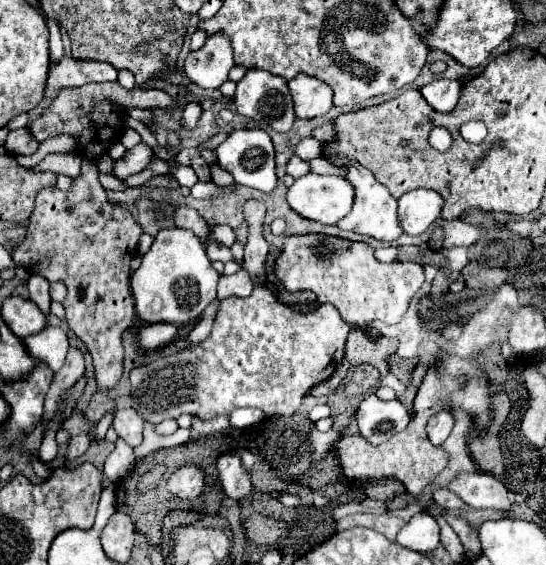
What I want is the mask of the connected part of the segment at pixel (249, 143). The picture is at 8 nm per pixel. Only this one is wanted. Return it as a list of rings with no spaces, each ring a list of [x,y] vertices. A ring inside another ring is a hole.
[[[236,129],[218,145],[216,155],[218,155],[218,165],[224,171],[228,171],[236,183],[256,187],[266,193],[276,187],[274,145],[272,145],[266,131],[262,131],[262,129]]]

